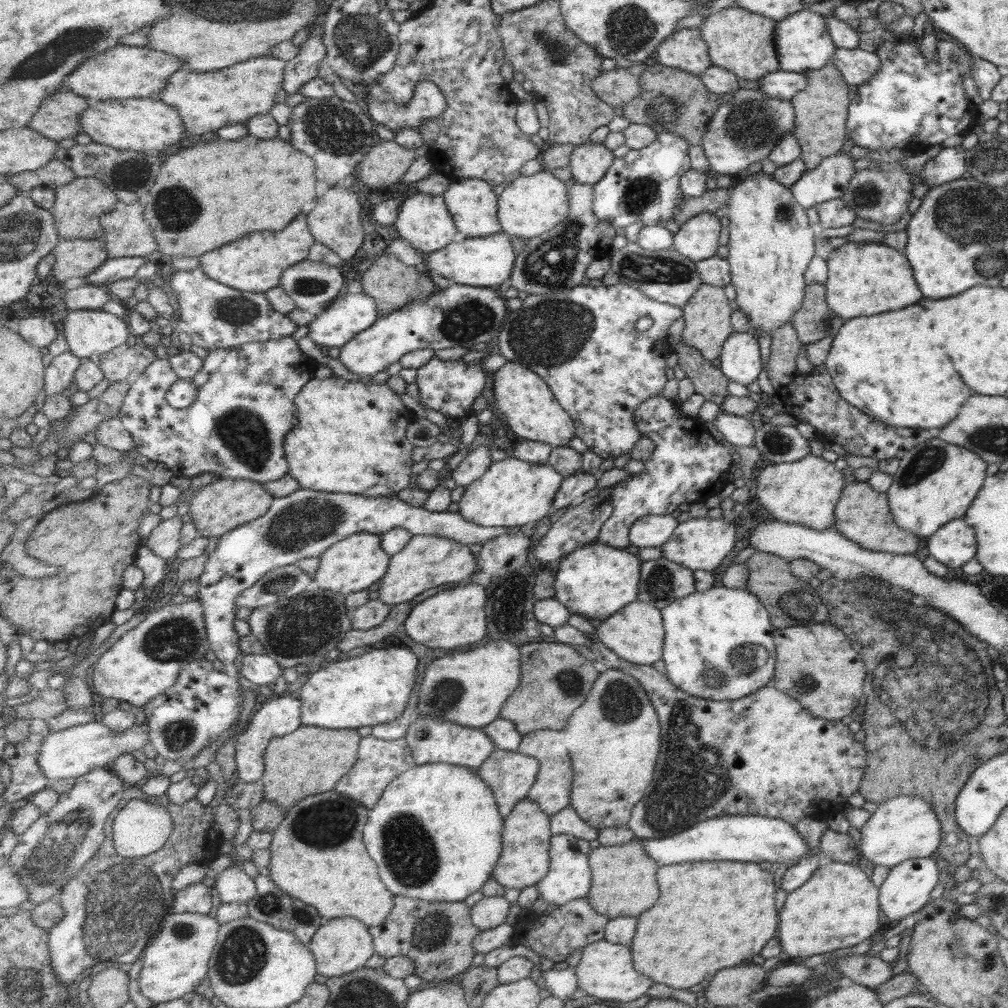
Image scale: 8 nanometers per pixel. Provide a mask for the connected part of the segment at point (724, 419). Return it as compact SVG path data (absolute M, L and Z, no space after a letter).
M720 411L713 420L713 426L731 444L735 446L752 446L758 424L745 417L726 414Z

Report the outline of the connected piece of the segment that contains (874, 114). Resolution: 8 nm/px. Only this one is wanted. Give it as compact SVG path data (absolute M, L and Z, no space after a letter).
M941 36L936 49L939 63L933 63L922 54L920 45L920 40L913 39L907 43L884 40L876 49L880 68L872 80L857 86L847 110L847 134L856 145L873 151L900 148L920 152L976 126L962 83L963 75L970 75L973 54Z

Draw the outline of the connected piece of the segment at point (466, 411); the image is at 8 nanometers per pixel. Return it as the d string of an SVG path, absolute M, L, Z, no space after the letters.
M434 357L426 366L417 369L419 392L422 402L429 407L451 416L461 422L462 418L473 414L475 402L486 390L486 372L483 362L464 362L459 360L441 360Z

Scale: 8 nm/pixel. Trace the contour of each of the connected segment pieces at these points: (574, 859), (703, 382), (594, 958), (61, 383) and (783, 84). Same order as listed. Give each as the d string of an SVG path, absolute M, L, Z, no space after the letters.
M574 834L555 835L551 848L551 871L538 884L542 898L558 906L567 905L576 899L588 897L595 877L591 865L591 852L593 850L590 840L578 838Z
M685 318L674 322L671 328L671 342L680 356L679 364L694 382L696 392L706 400L720 405L729 395L728 379L719 369L716 362L706 360L700 349L686 343L687 322Z
M604 939L588 945L583 950L583 956L582 963L576 967L576 972L579 974L579 988L583 994L597 996L605 1002L620 1005L640 1000L654 986L652 978L638 972L633 950L629 946Z
M71 351L60 354L53 360L49 360L47 367L46 396L50 394L62 394L66 388L76 384L77 372L83 363L83 358L76 356Z
M778 69L760 78L760 90L770 98L791 100L796 92L804 90L807 85L805 73L788 72Z

